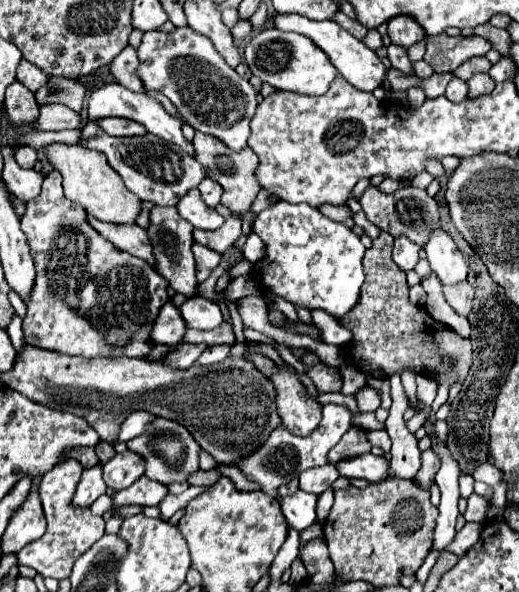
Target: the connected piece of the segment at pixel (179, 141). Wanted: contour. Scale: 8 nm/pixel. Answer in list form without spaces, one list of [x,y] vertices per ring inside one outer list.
[[[105,84],[101,88],[97,88],[91,96],[89,96],[89,120],[101,120],[101,118],[109,118],[109,116],[119,116],[119,118],[129,118],[129,120],[135,120],[139,124],[143,124],[151,134],[167,140],[167,142],[173,142],[177,146],[181,146],[183,152],[187,152],[189,156],[195,156],[195,148],[189,140],[185,140],[183,132],[181,132],[181,118],[179,116],[169,116],[165,112],[165,108],[153,100],[151,96],[147,96],[145,92],[131,92],[127,88],[123,88],[121,84]]]

